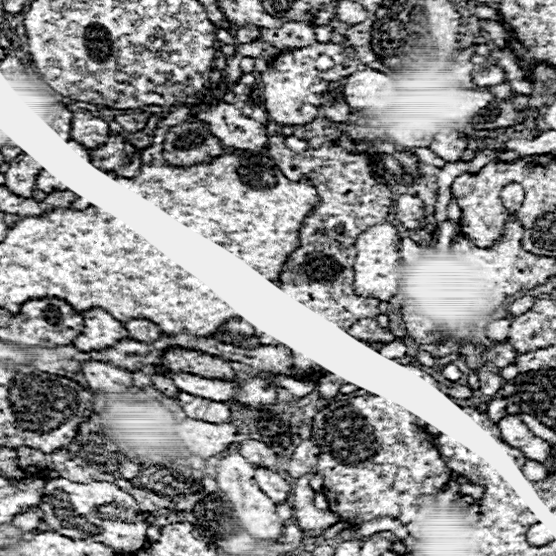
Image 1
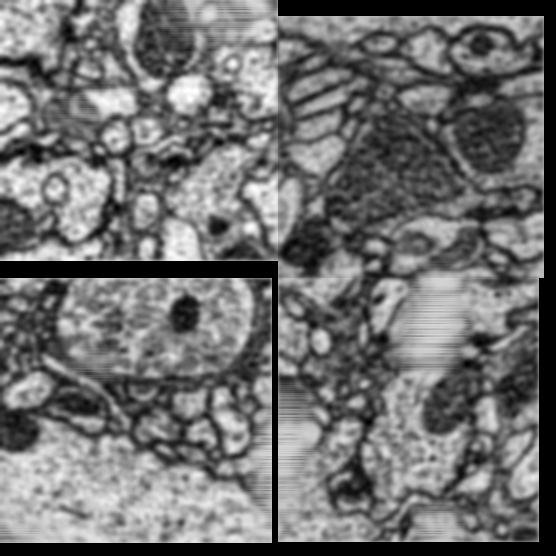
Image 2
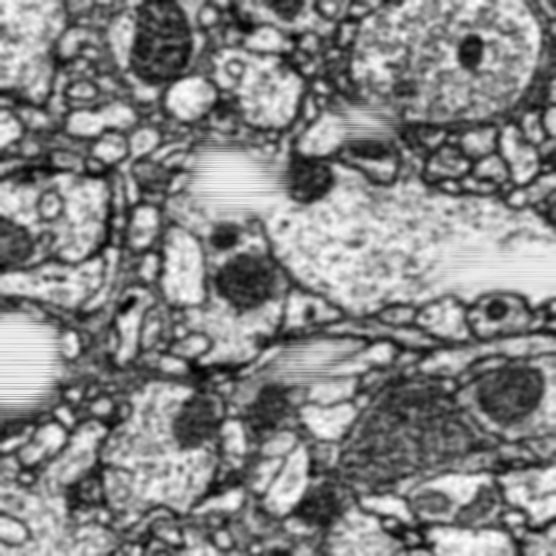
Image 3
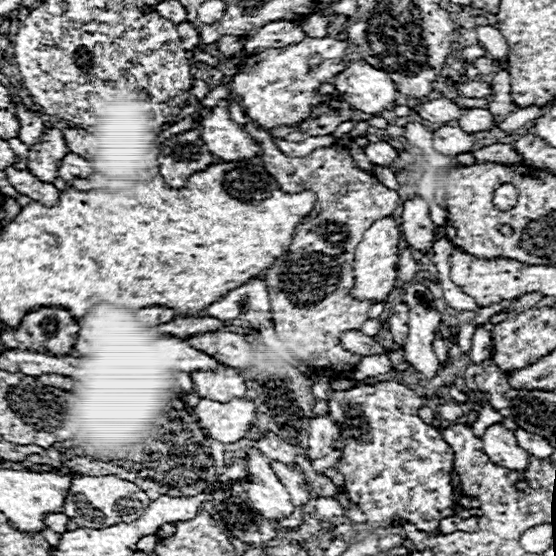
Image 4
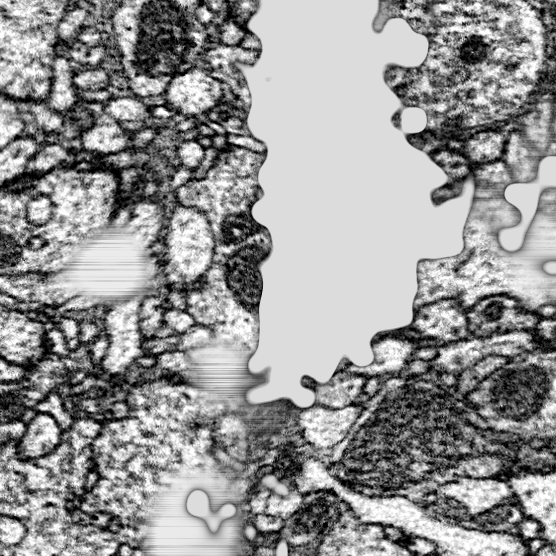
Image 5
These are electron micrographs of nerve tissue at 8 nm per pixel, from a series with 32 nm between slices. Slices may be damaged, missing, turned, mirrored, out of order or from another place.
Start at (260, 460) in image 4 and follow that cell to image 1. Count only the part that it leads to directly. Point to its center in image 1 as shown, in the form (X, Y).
(235, 476)

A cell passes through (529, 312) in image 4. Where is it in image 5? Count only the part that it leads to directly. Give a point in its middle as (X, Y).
(10, 333)

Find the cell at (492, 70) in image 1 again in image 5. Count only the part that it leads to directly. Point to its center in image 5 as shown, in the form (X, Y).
(97, 80)

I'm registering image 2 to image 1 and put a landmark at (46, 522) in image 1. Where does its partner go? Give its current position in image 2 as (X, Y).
(483, 255)

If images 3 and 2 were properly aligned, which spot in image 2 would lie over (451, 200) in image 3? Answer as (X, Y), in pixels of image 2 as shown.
(159, 463)

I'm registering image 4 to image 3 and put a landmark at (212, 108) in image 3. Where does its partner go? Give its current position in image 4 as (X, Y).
(344, 99)

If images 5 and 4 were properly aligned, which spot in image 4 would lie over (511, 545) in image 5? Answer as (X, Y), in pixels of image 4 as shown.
(76, 542)

